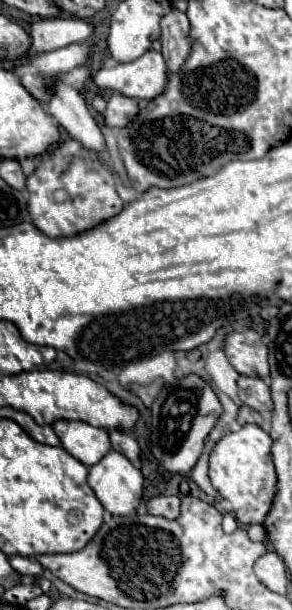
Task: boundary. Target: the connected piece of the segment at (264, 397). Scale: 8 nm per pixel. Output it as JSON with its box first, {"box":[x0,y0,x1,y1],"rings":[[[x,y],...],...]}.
{"box":[238,376,272,412],"rings":[[[240,376],[238,378],[238,396],[240,400],[254,408],[256,412],[272,412],[272,398],[270,398],[270,388],[264,380],[260,378],[250,378],[250,376]]]}

